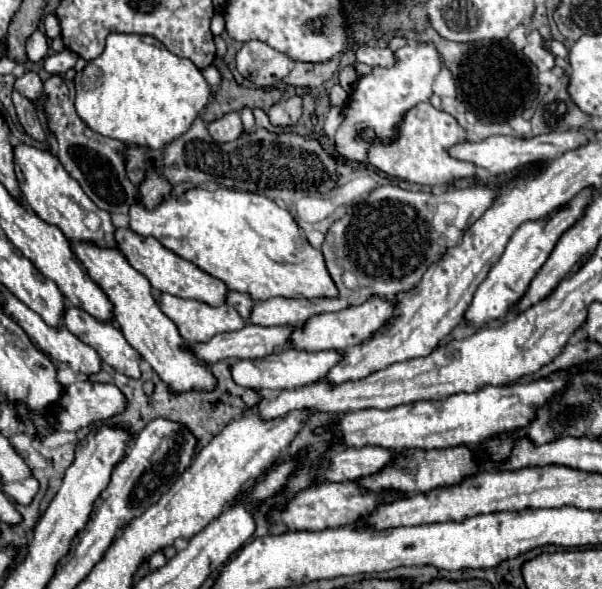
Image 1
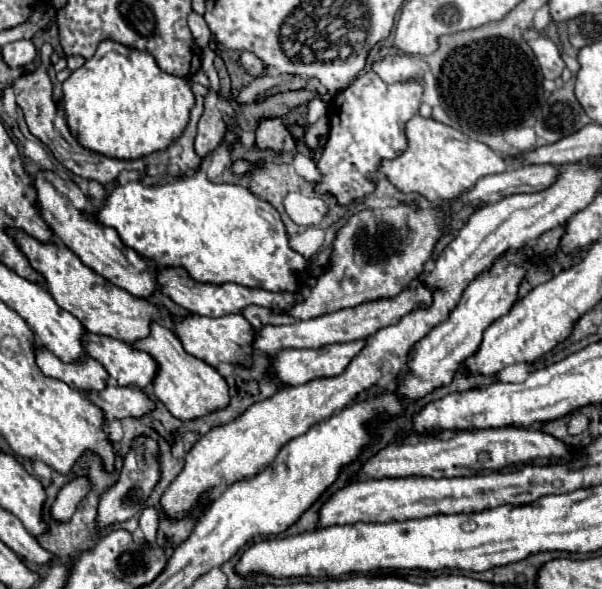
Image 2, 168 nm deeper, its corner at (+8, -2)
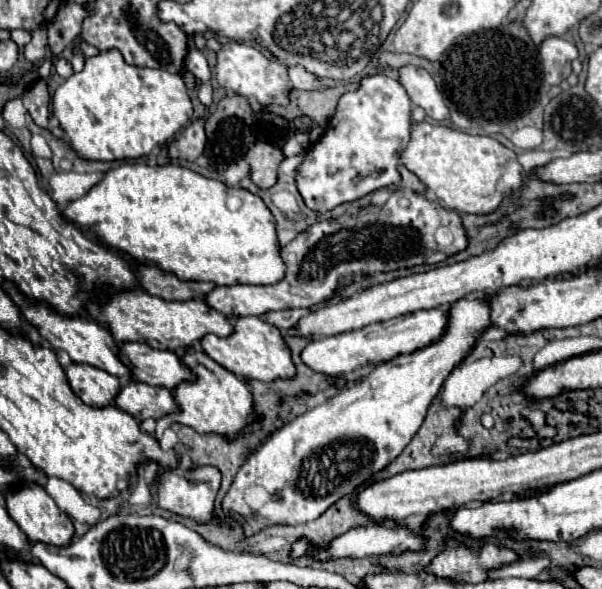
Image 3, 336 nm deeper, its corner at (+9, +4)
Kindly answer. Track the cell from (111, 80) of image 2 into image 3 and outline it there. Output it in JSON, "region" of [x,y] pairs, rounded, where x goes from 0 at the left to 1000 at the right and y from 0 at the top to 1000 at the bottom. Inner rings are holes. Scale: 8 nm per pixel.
{"region":[[[184,81],[164,88],[154,98],[141,102],[141,115],[111,132],[88,163],[88,197],[98,204],[101,217],[111,228],[115,244],[148,272],[211,272],[234,268],[261,248],[281,241],[321,197],[321,180],[314,156],[297,126],[284,126],[274,119],[254,119],[244,112],[211,109],[198,85]]]}

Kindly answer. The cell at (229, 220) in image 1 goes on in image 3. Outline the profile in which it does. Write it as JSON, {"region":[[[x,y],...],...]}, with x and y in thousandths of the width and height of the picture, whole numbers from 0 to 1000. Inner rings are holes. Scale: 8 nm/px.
{"region":[[[204,278],[194,282],[191,289],[184,285],[174,302],[158,312],[138,336],[115,343],[108,363],[111,374],[131,380],[135,390],[148,390],[154,401],[161,401],[164,411],[178,414],[188,424],[208,424],[214,428],[221,438],[228,438],[231,445],[244,445],[244,448],[261,448],[261,455],[274,458],[274,462],[287,462],[294,472],[301,475],[327,475],[327,479],[354,479],[360,486],[384,486],[384,482],[460,482],[470,465],[473,465],[473,448],[467,438],[467,418],[460,407],[460,377],[457,367],[450,363],[450,357],[440,350],[440,343],[397,316],[377,316],[367,306],[350,306],[341,302],[314,285],[304,285],[297,278],[274,278],[274,282],[244,282],[244,278]]]}

